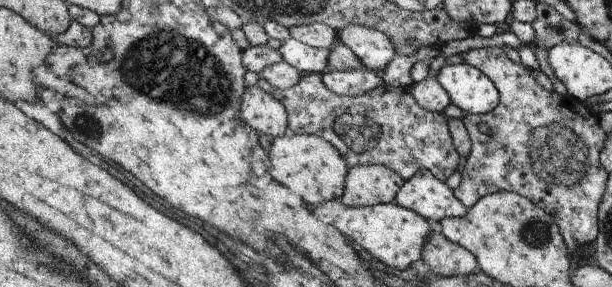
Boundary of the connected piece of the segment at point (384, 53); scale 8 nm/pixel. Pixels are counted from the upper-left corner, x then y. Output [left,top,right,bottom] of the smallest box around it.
[339,24,396,72]

